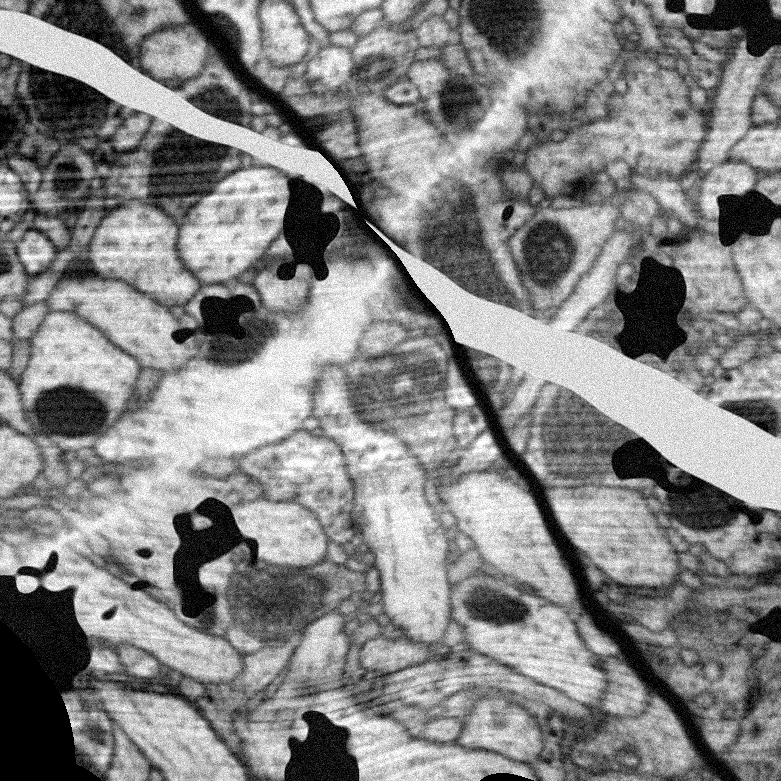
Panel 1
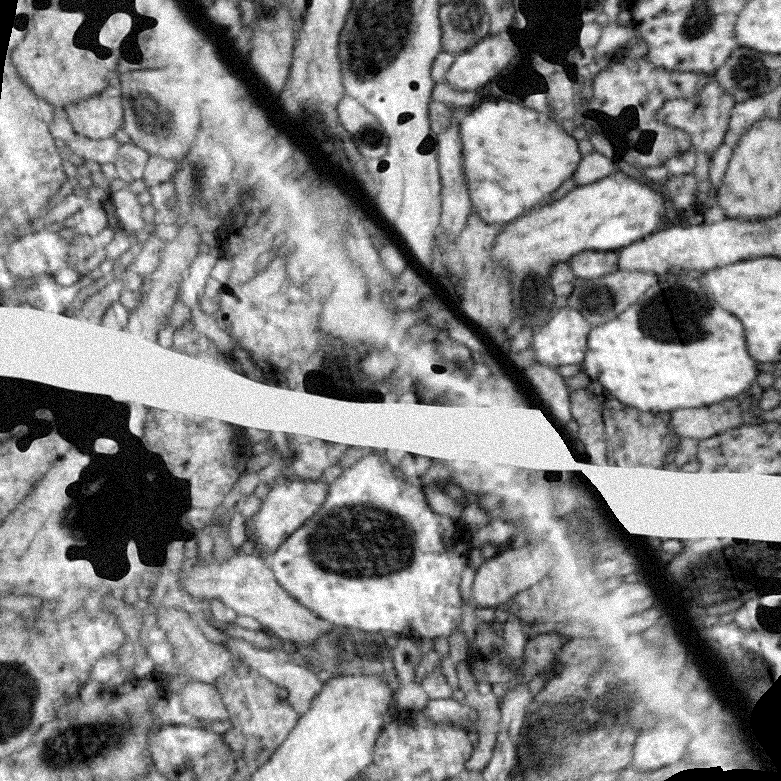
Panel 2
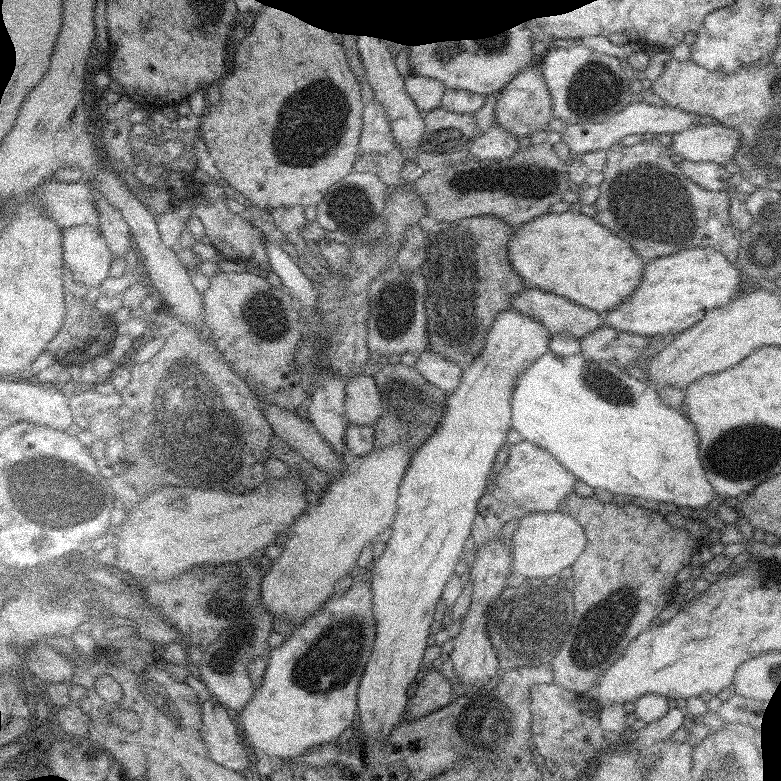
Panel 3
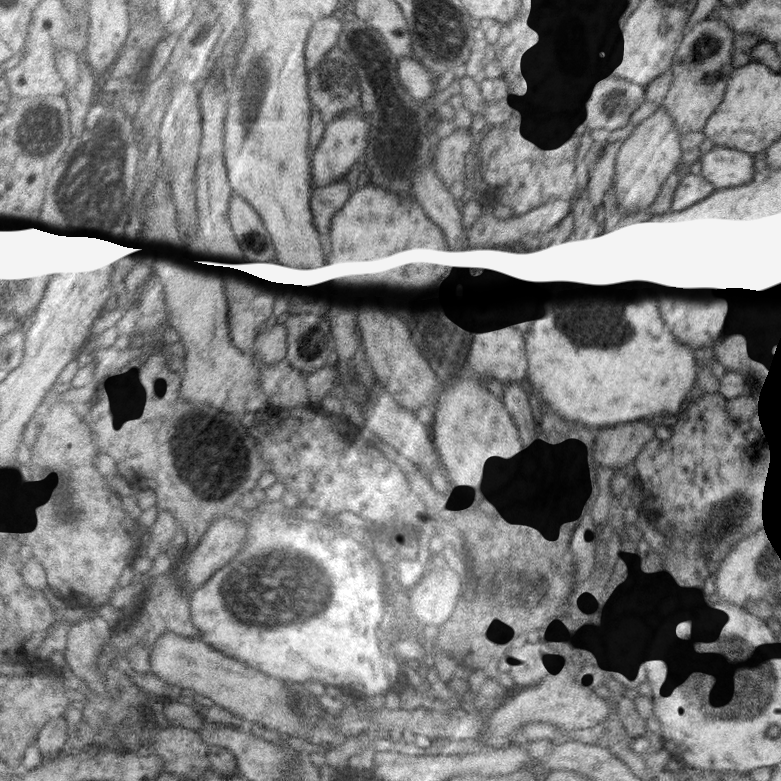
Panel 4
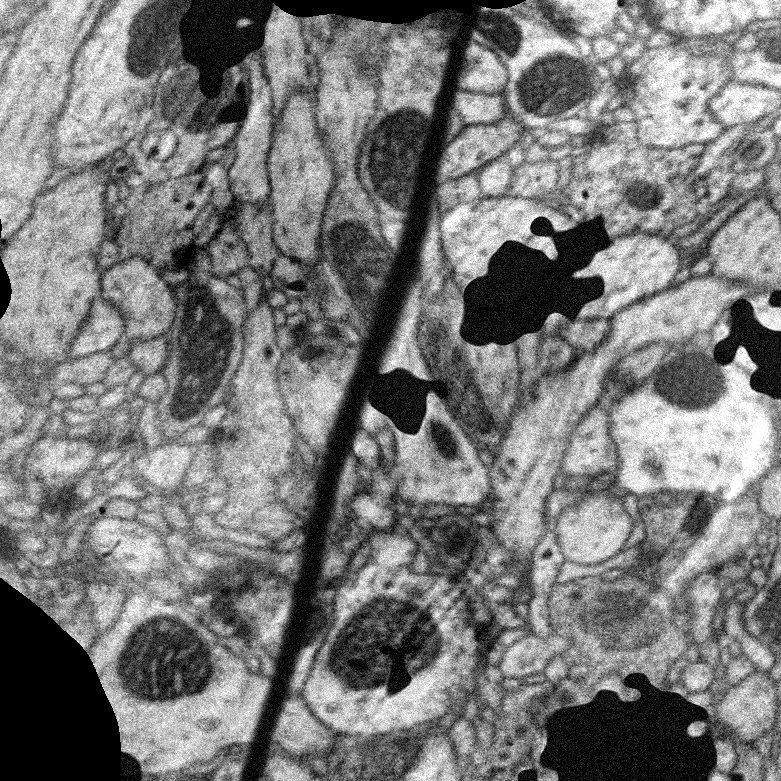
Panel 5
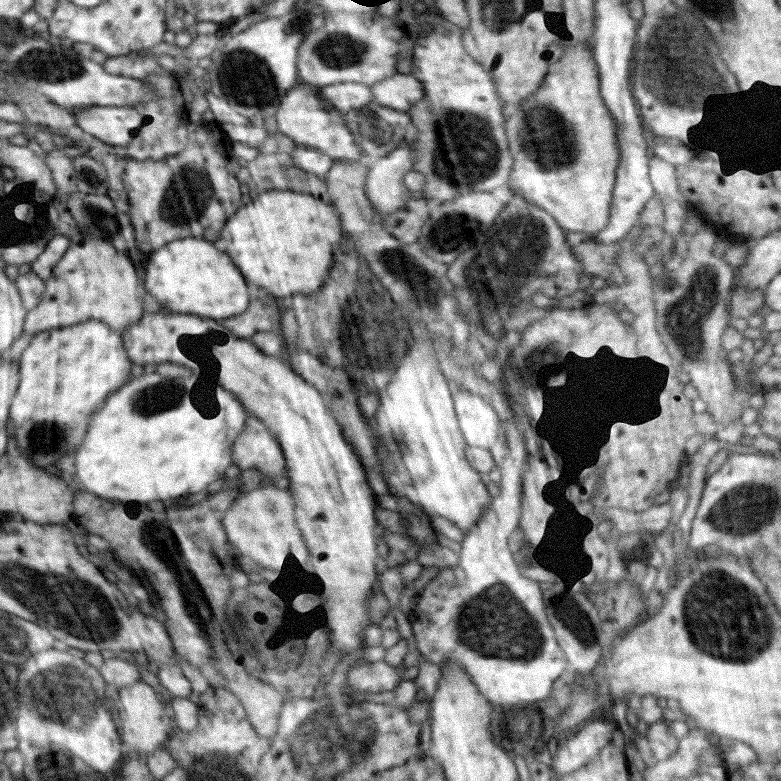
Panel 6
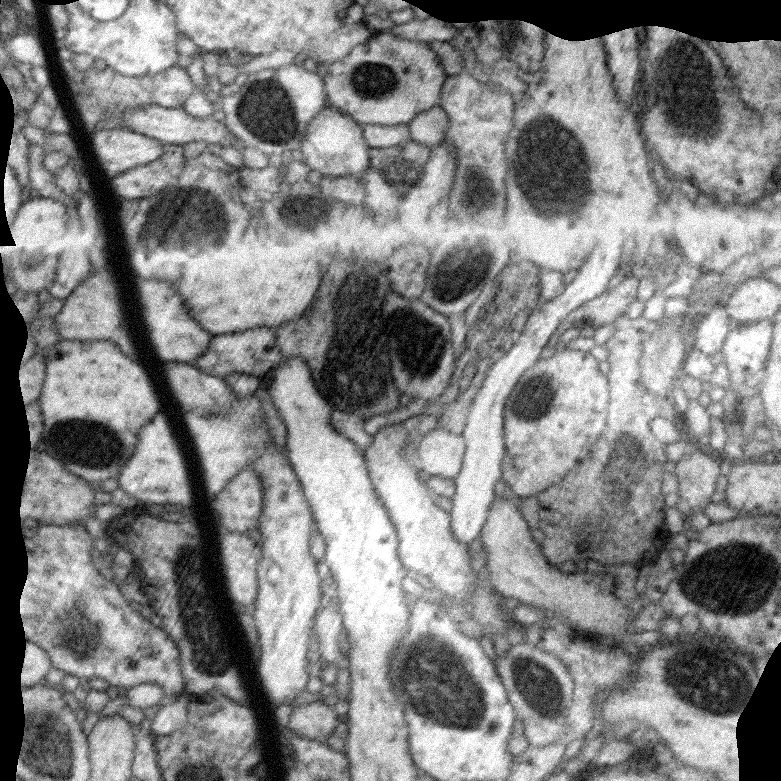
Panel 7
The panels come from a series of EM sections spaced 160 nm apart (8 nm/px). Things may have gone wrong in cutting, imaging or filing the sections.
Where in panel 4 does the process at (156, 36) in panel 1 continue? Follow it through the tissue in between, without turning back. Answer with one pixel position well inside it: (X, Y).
(649, 41)

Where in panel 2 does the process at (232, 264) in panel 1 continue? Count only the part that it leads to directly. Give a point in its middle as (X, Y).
(515, 157)

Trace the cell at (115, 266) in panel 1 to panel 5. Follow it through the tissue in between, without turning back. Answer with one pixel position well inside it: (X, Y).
(617, 271)

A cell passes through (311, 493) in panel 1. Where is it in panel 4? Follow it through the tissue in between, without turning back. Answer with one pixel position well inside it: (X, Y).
(504, 353)

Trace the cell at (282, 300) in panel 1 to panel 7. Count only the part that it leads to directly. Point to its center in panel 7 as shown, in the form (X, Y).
(359, 548)

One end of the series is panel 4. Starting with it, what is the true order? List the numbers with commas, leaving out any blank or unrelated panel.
4, 2, 5, 6, 7, 3, 1

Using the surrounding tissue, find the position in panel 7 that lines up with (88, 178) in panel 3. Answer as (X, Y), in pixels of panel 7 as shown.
(762, 273)

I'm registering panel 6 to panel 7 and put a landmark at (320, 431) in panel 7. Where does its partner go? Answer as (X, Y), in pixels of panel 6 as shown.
(343, 386)

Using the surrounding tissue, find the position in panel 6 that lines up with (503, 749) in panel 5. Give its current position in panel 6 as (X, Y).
(392, 758)

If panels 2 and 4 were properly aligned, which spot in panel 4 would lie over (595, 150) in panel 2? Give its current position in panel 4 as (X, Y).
(478, 221)

